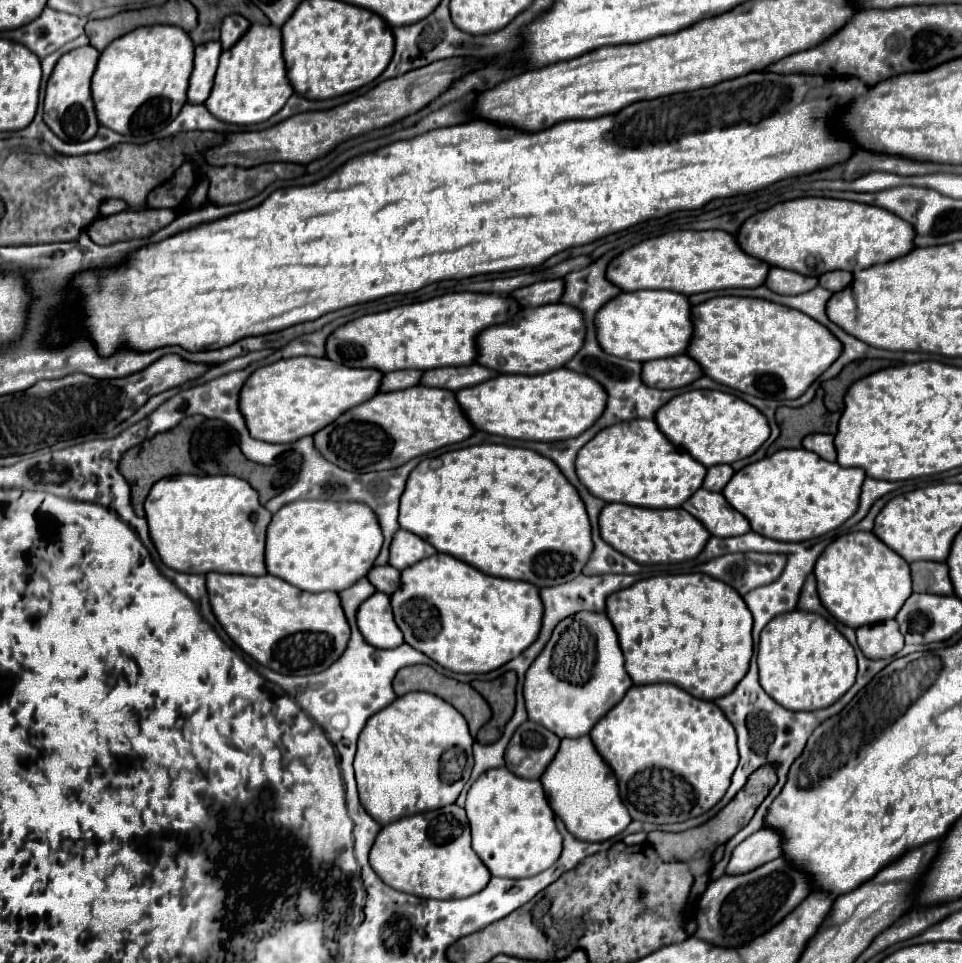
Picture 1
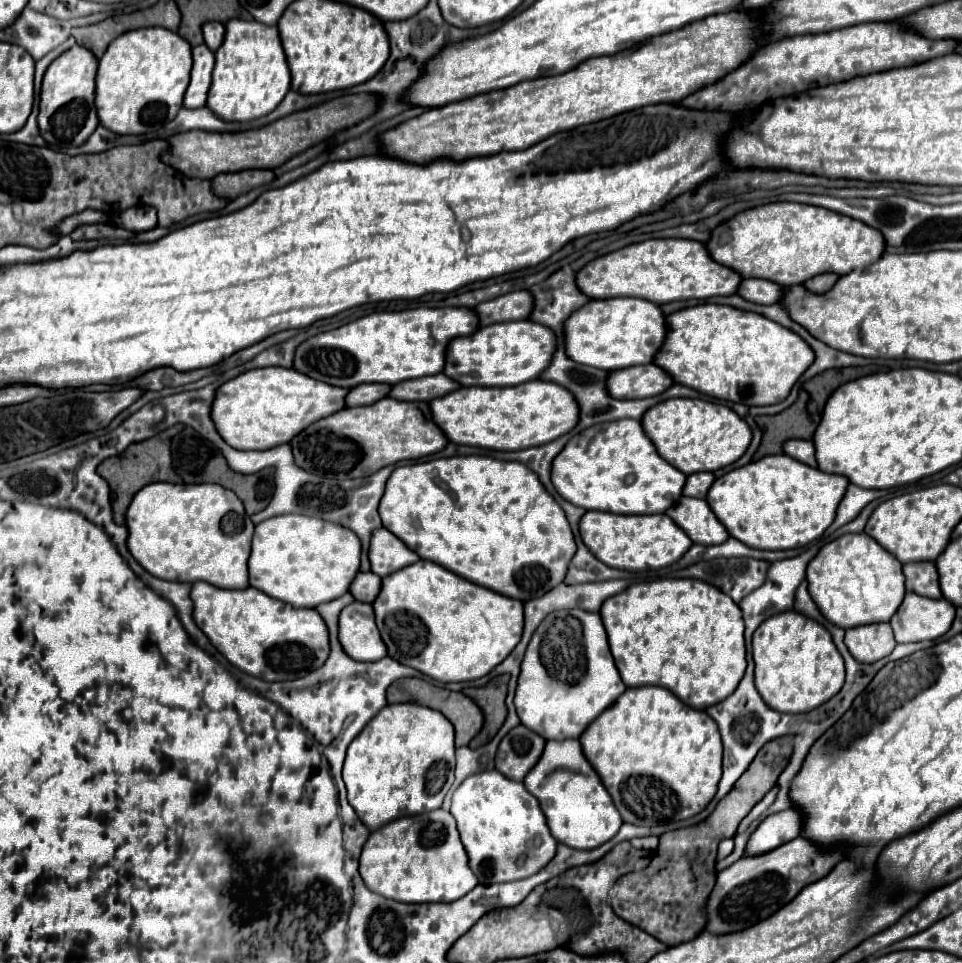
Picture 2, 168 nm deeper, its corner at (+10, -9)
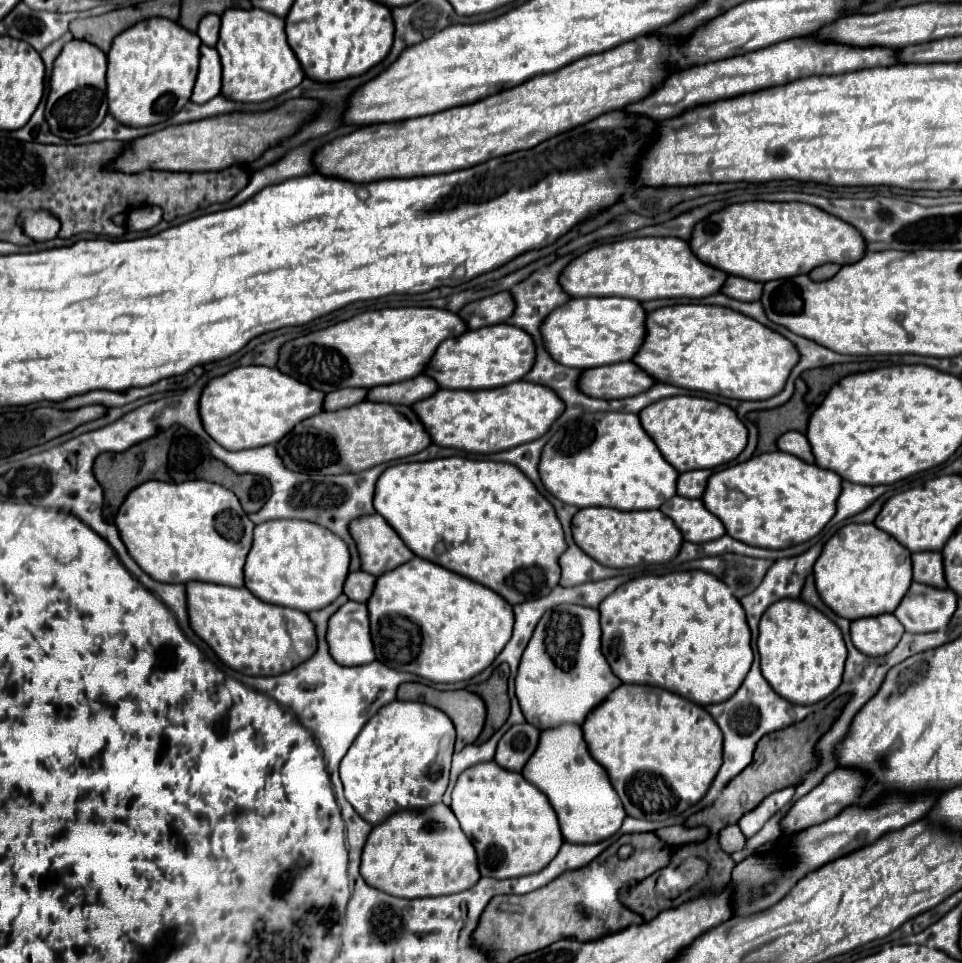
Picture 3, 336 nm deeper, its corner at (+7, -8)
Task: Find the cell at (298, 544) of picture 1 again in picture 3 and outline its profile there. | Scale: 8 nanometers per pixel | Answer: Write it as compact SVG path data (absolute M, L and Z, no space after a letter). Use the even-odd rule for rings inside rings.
M278 519L256 525L254 545L244 567L244 579L246 587L262 601L308 613L326 607L342 595L348 567L350 551L338 535L312 521Z

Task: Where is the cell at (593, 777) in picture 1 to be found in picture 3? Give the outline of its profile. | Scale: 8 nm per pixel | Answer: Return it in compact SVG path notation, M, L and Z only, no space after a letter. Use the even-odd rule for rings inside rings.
M580 725L554 727L552 731L540 733L538 749L532 755L532 759L528 759L528 765L522 769L522 775L548 797L548 801L552 803L552 807L558 815L560 831L568 843L600 843L600 841L612 837L614 833L618 833L618 829L626 817L624 807L622 807L616 791L612 789L604 767L600 767L588 753Z

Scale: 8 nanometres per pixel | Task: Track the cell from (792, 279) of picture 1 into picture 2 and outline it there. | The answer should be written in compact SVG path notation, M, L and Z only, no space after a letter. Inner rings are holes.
M741 280L737 294L749 302L755 304L775 304L777 302L777 292L781 292L781 286L769 282L769 280Z

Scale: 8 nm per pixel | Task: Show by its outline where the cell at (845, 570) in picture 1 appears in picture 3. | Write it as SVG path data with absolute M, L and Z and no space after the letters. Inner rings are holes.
M850 523L824 545L814 565L814 577L820 599L848 621L892 613L912 583L910 551L872 523Z

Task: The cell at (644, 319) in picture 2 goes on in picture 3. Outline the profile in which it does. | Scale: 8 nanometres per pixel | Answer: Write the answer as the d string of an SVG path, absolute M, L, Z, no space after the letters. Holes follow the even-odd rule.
M582 297L558 307L542 323L542 337L552 359L566 367L592 369L632 361L646 339L646 311L628 297Z

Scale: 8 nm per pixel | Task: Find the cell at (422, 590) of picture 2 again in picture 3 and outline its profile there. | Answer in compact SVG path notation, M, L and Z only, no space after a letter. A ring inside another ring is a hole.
M420 557L376 579L376 589L368 599L368 611L376 659L396 671L408 671L434 683L458 683L482 673L506 647L514 623L512 605L500 599L496 591Z

